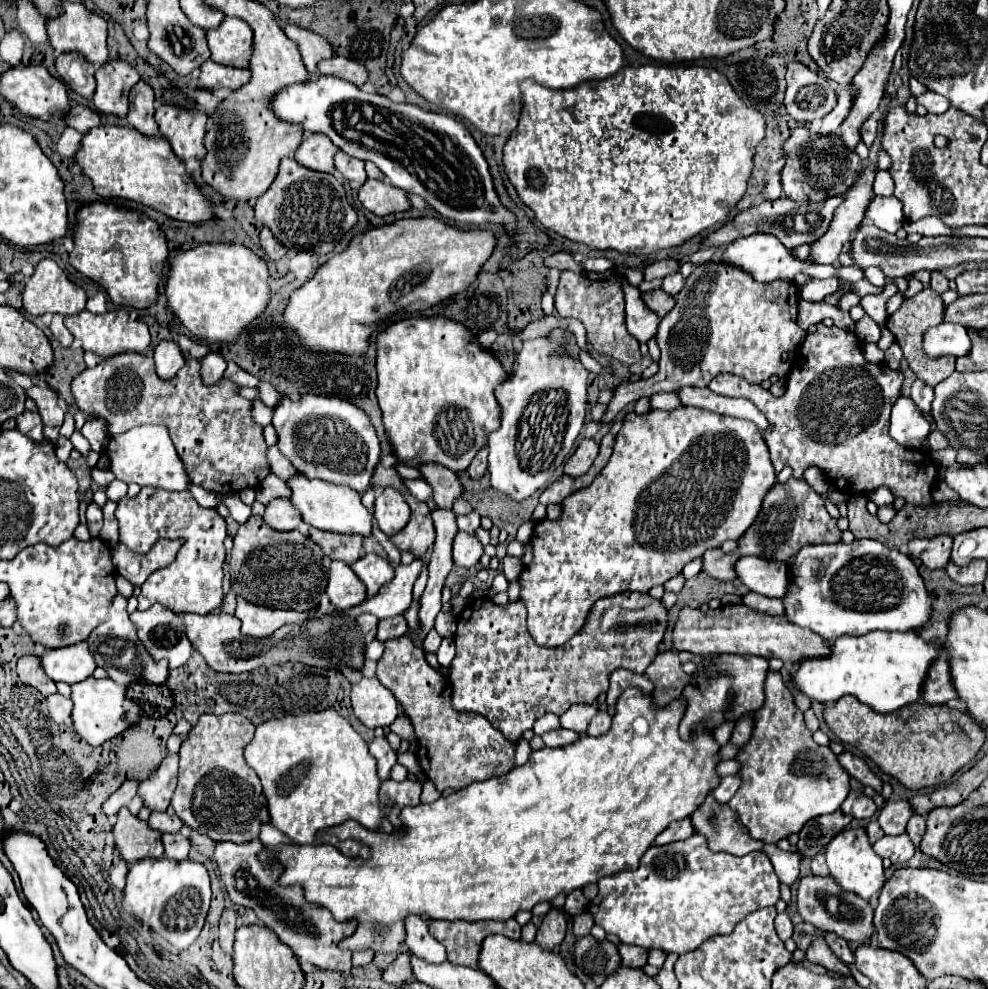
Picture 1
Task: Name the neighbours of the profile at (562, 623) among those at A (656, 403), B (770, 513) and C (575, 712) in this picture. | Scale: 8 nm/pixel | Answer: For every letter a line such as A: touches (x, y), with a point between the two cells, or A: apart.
A: touches (665, 410)
B: touches (758, 511)
C: apart

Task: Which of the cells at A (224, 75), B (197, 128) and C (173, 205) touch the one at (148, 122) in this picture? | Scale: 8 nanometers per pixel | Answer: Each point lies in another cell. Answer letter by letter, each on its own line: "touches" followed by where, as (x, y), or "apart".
A: apart
B: touches (155, 119)
C: touches (141, 132)

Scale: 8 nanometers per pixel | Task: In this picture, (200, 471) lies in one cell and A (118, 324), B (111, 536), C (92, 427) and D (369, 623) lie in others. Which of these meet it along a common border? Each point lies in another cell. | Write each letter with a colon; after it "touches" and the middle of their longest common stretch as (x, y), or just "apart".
A: touches (125, 351)
B: apart
C: touches (105, 421)
D: apart

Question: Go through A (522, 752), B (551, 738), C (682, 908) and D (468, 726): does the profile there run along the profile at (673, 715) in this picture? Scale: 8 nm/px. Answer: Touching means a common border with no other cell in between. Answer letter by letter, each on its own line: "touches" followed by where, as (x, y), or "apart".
A: touches (526, 761)
B: touches (562, 745)
C: touches (627, 869)
D: touches (486, 779)

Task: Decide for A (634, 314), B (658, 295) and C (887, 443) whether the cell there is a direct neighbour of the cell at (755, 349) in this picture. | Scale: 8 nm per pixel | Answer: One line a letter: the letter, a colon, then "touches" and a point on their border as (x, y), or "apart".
A: touches (657, 327)
B: touches (671, 308)
C: touches (735, 375)

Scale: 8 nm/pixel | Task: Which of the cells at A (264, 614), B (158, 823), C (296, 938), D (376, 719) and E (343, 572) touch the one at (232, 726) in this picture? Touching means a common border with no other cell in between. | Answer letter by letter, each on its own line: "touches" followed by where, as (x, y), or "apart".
A: apart
B: touches (181, 819)
C: touches (236, 843)
D: apart
E: apart

